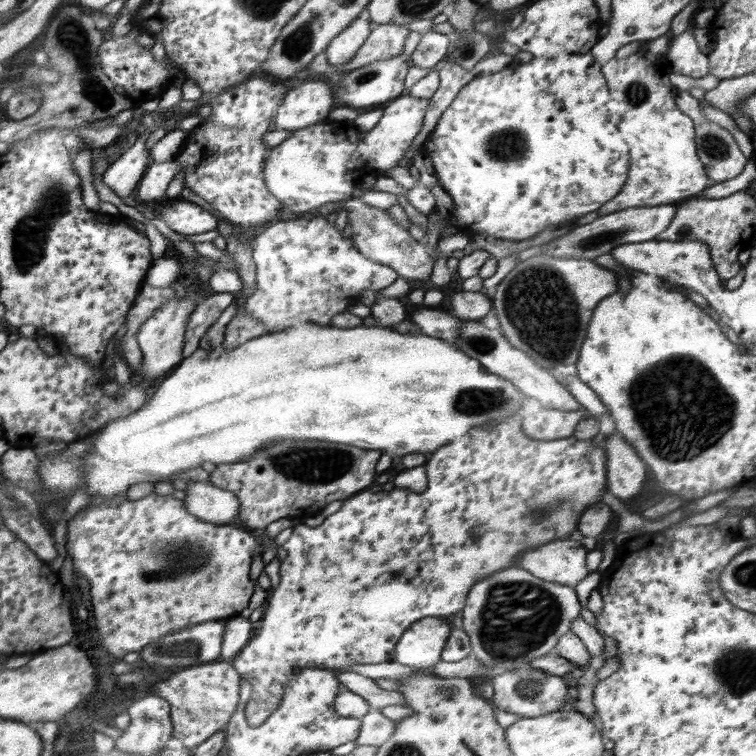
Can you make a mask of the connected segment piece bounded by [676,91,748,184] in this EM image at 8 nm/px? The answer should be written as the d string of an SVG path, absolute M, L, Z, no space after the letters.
M679 91L676 105L678 105L678 109L682 113L693 120L697 155L700 161L704 163L704 170L709 180L717 184L728 182L744 170L746 163L748 163L748 158L740 151L736 140L727 129L722 128L716 122L706 119L706 116L702 113L703 107L698 101L689 91Z

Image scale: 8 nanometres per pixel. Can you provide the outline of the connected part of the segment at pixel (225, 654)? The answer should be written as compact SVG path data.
M233 616L226 621L226 630L222 638L220 659L231 662L238 653L250 642L250 634L255 624L241 616Z

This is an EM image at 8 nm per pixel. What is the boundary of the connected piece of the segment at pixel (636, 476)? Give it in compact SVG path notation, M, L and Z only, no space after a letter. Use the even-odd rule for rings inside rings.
M617 432L608 435L605 443L607 492L622 502L630 502L644 486L647 464Z

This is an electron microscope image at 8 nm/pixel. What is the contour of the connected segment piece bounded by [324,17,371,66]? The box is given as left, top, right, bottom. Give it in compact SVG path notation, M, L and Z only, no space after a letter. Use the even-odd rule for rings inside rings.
M356 17L346 30L336 35L325 49L327 60L330 65L342 65L354 54L358 52L358 48L365 44L366 38L370 35L370 22Z

